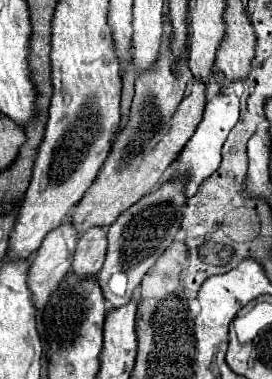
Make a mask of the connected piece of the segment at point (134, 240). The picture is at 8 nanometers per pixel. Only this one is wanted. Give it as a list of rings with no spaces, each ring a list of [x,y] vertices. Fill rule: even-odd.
[[[173,180],[173,182],[165,182],[161,184],[159,190],[143,196],[137,204],[133,204],[127,212],[123,212],[109,228],[107,232],[107,258],[105,264],[97,276],[97,282],[103,290],[105,300],[109,302],[109,308],[121,308],[121,304],[127,304],[133,296],[133,290],[141,284],[141,278],[145,276],[145,272],[155,264],[155,260],[167,250],[167,246],[171,246],[171,242],[175,240],[177,230],[181,228],[181,212],[179,208],[185,204],[185,194],[183,194],[183,182],[181,180]],[[115,272],[127,272],[129,276],[129,286],[127,286],[127,294],[123,298],[111,294],[111,290],[107,288],[109,276]]]

